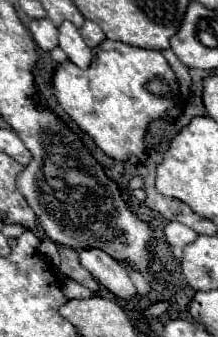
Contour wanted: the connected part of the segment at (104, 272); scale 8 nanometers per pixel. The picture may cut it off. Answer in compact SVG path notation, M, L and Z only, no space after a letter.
M81 248L79 250L81 266L87 268L109 292L119 298L131 298L137 290L127 276L127 270L117 264L109 254L99 248Z

